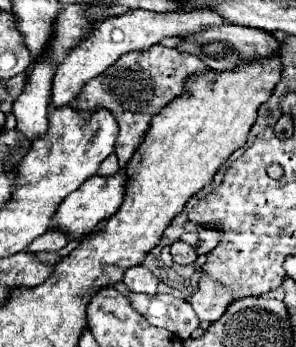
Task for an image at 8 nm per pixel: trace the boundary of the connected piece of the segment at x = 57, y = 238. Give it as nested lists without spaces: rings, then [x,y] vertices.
[[[46,232],[40,238],[36,238],[24,251],[40,252],[40,250],[60,250],[68,244],[68,240],[64,238],[64,232]]]

